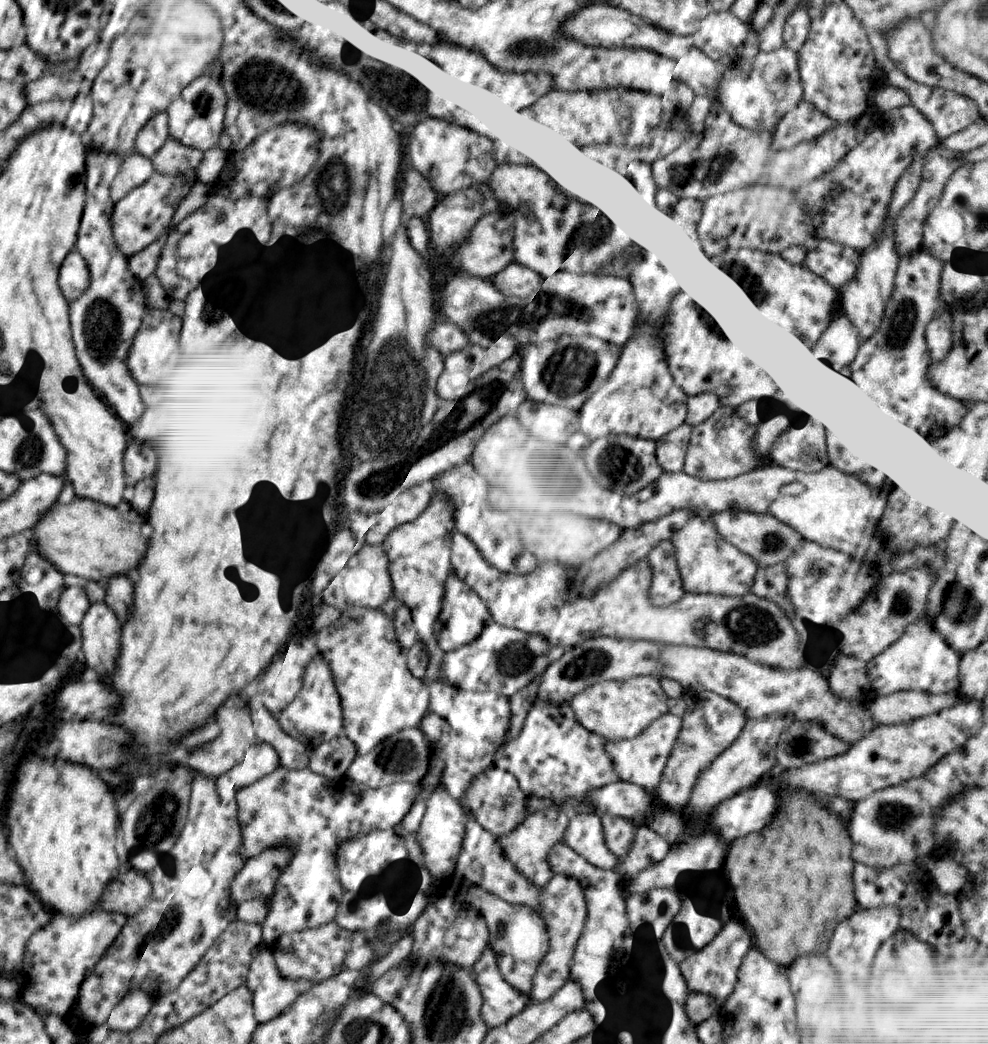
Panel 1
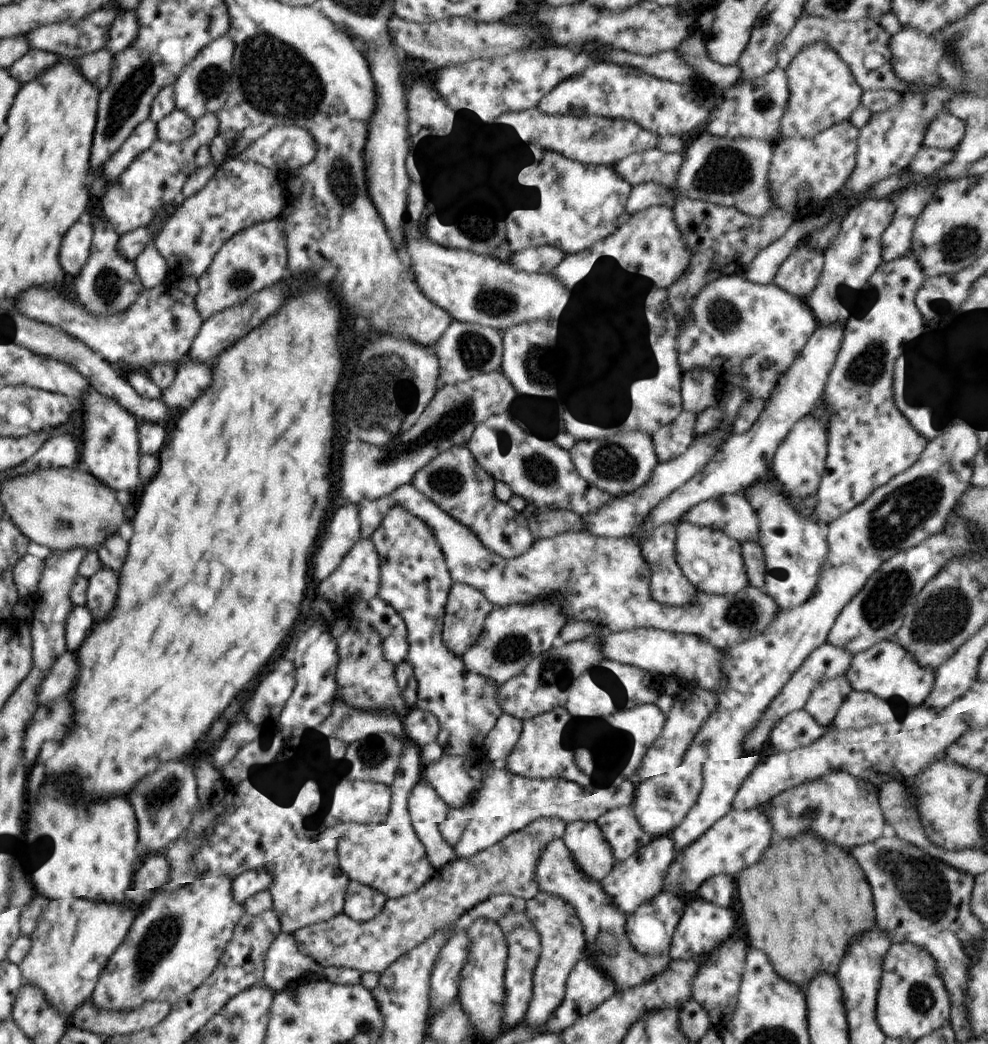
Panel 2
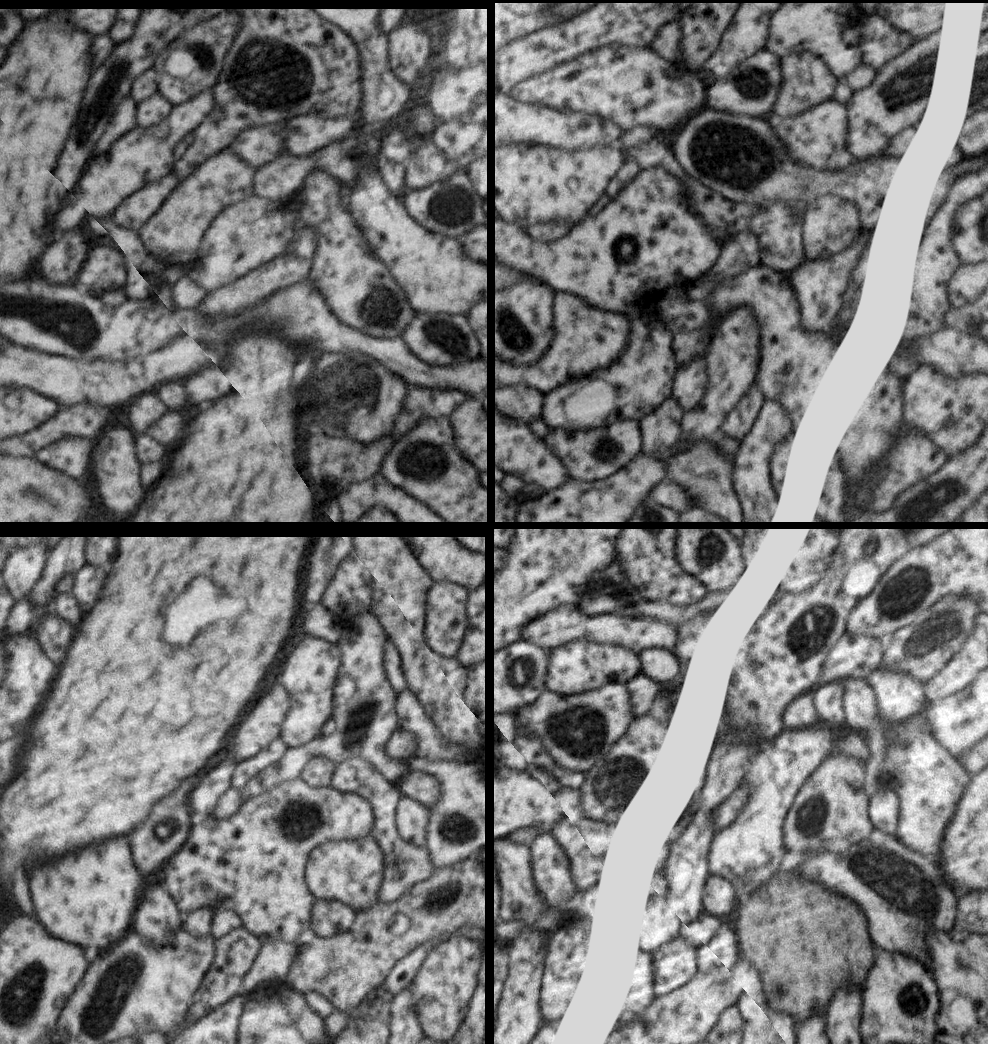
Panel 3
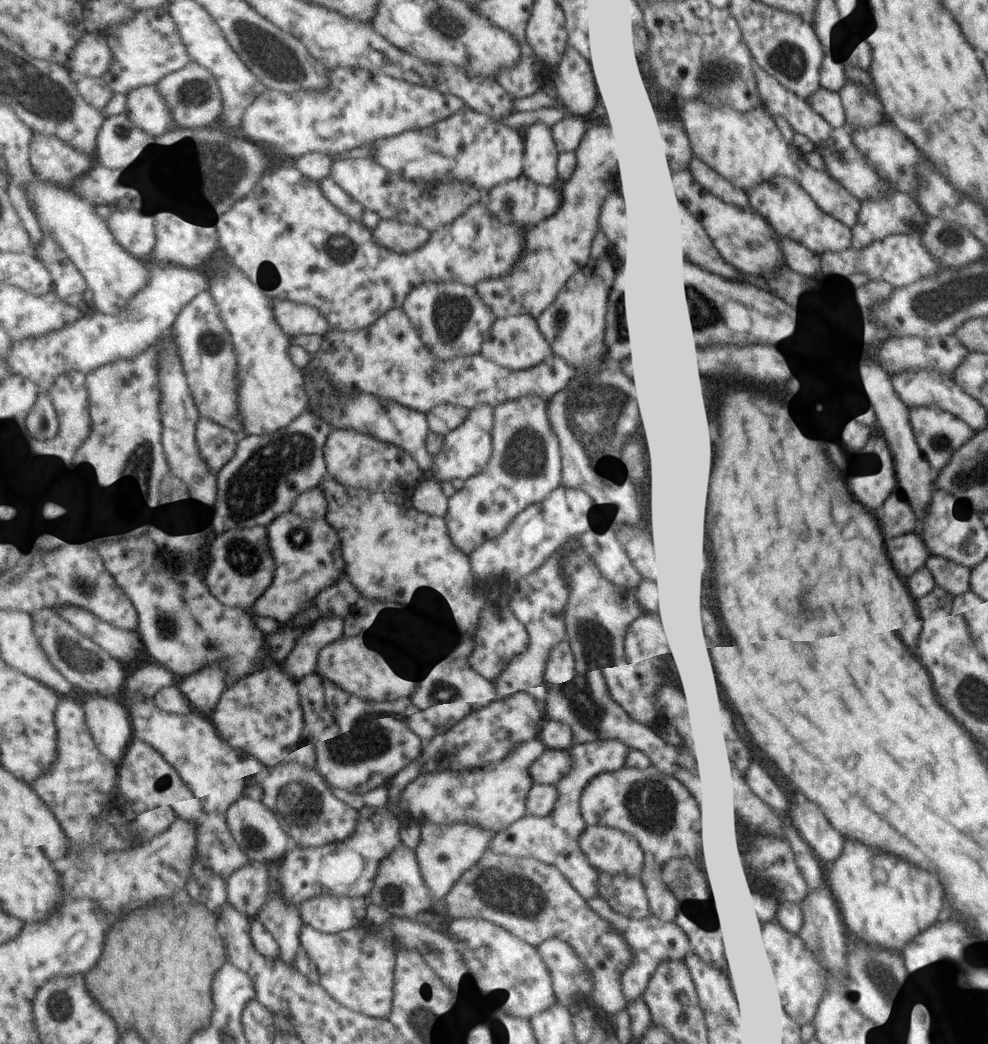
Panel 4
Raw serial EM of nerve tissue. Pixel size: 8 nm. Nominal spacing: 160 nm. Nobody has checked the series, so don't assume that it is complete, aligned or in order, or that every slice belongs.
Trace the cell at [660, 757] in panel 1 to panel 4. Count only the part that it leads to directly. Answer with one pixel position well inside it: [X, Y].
[358, 750]

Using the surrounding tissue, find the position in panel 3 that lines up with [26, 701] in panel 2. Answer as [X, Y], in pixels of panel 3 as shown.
[15, 714]

